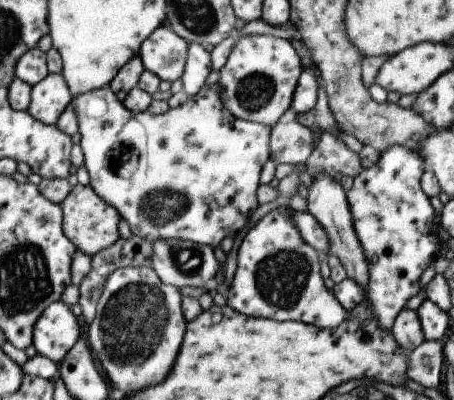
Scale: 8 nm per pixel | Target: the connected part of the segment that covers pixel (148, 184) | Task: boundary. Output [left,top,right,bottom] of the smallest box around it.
[70,83,271,249]

